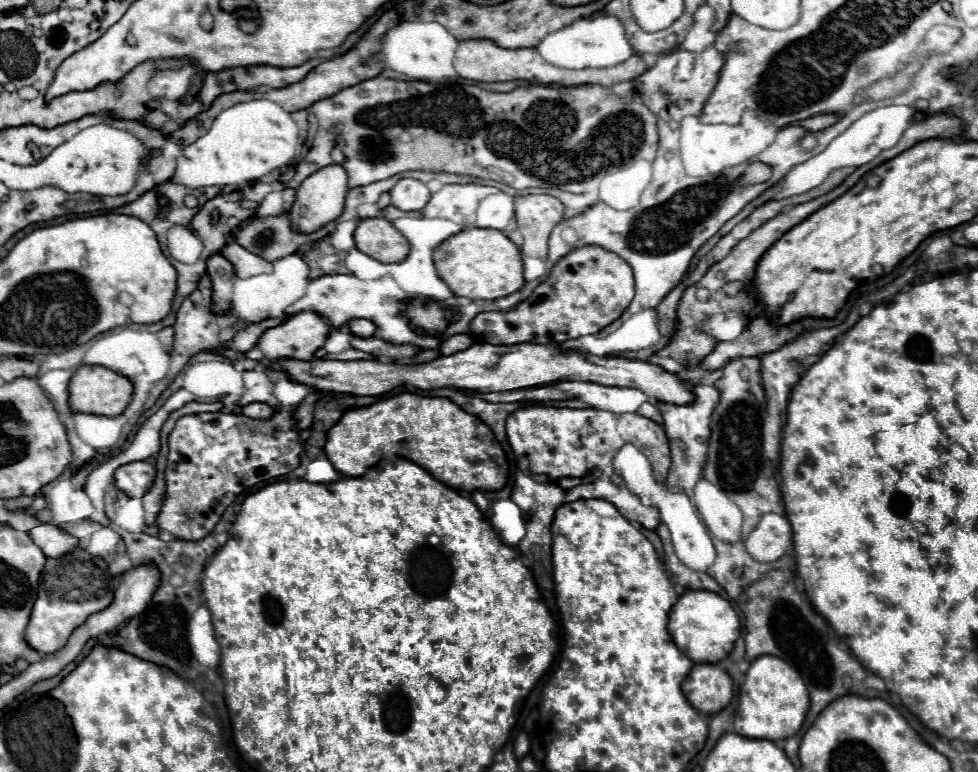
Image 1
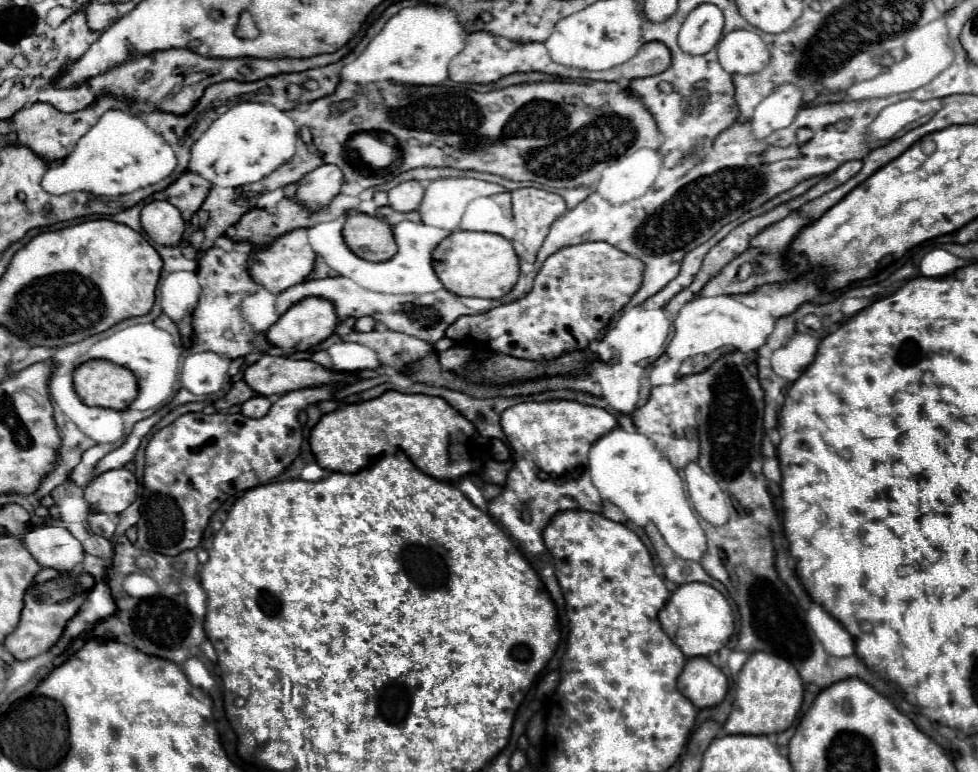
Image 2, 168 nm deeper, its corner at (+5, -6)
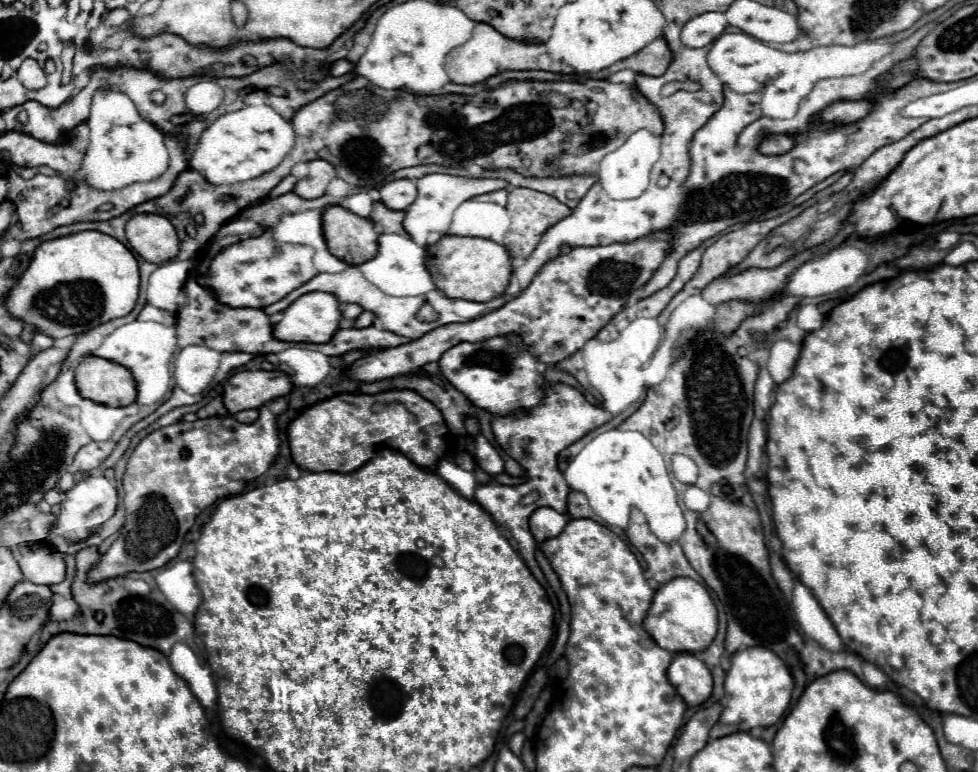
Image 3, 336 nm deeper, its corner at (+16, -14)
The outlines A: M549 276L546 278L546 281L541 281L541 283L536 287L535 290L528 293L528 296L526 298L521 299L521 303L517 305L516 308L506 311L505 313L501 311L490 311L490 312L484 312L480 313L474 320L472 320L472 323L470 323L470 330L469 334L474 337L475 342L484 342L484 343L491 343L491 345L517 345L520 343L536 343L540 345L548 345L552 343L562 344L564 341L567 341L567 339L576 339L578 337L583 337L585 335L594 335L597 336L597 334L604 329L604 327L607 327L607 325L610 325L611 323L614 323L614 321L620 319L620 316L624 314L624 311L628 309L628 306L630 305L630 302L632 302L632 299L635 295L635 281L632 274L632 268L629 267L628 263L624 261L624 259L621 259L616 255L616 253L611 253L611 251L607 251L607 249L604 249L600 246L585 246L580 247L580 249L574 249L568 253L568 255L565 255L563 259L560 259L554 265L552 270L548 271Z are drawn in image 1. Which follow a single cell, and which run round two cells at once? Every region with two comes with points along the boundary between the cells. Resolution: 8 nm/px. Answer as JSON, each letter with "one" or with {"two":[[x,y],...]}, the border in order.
{"A":"one"}

